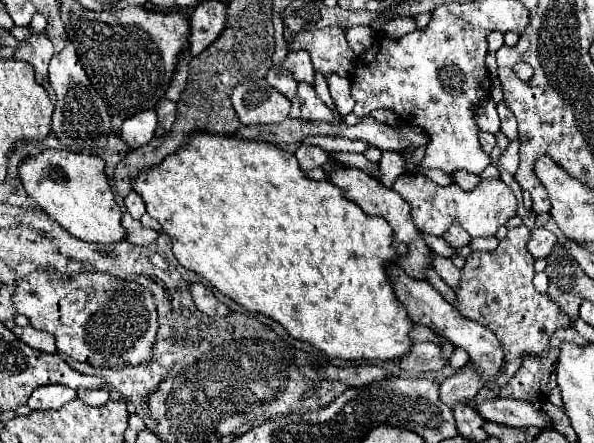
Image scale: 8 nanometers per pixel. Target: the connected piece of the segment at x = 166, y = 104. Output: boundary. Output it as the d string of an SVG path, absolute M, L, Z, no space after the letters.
M161 99L157 103L157 119L159 119L159 125L157 125L157 131L155 135L161 137L163 133L167 133L175 121L175 103L169 101L169 99Z

